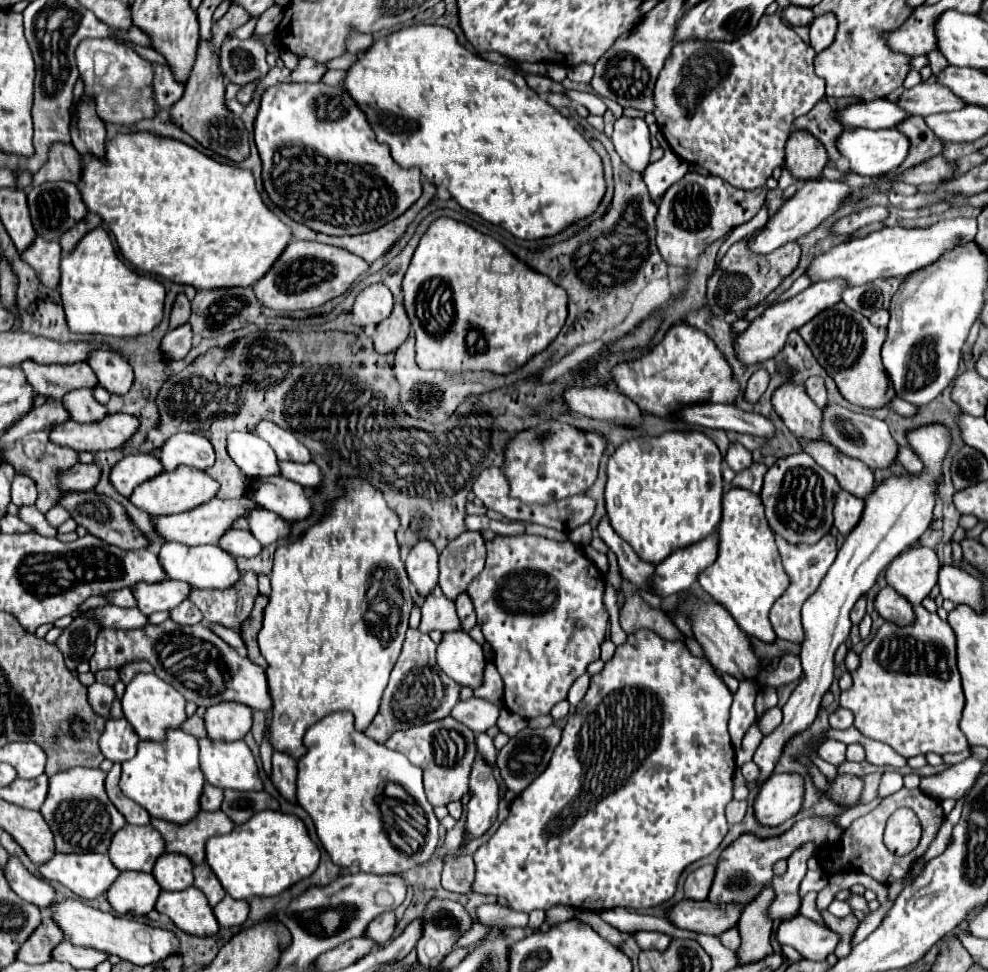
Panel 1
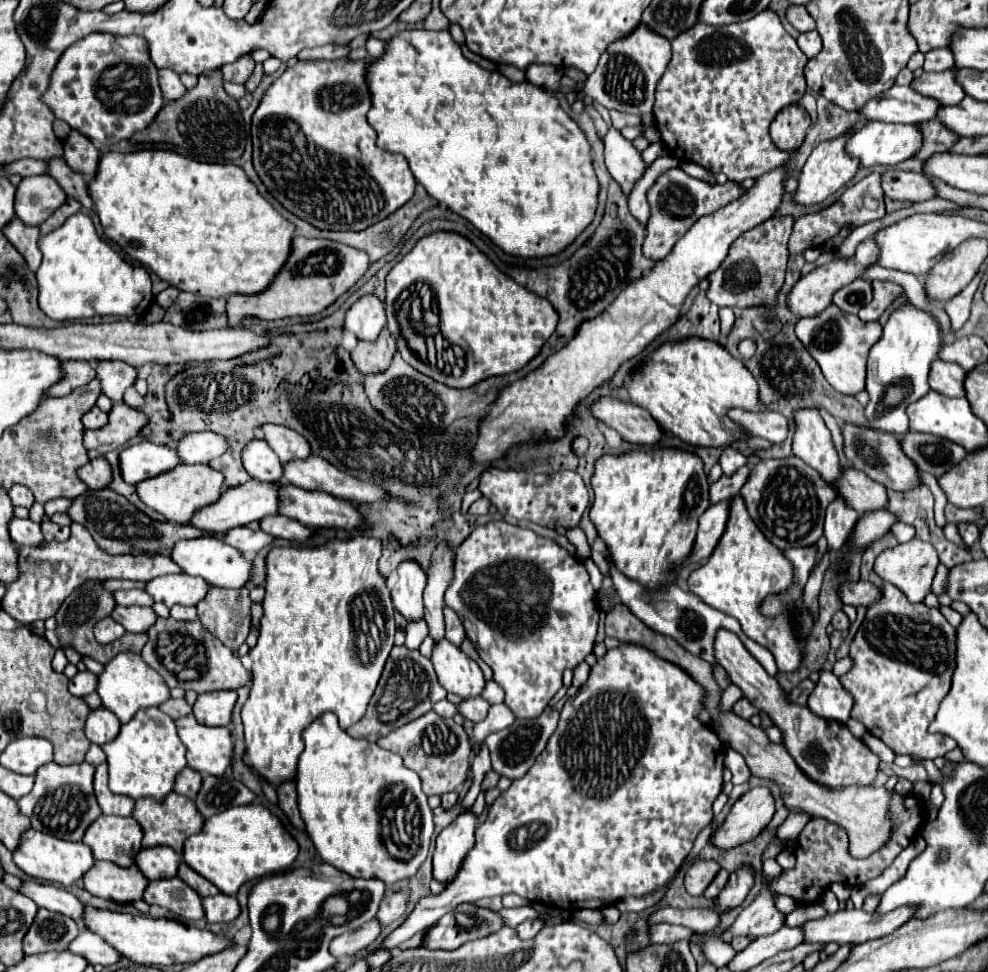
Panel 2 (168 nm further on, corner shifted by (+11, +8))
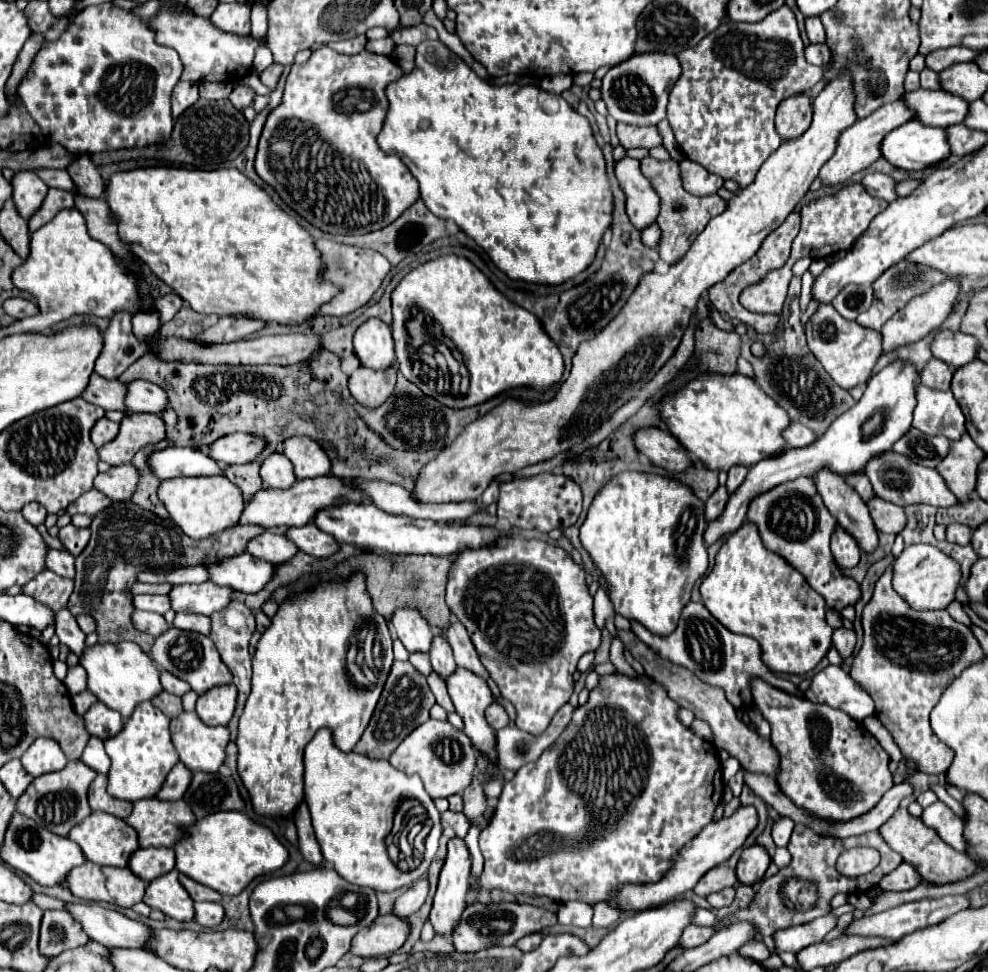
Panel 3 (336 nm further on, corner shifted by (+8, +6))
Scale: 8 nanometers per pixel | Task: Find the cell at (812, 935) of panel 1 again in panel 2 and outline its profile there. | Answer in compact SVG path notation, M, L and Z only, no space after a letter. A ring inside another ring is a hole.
M896 908L884 916L880 914L868 914L864 910L838 910L834 914L826 914L824 918L820 920L810 920L802 926L804 930L804 940L806 942L824 942L824 944L830 944L830 942L836 942L840 946L844 944L862 944L862 942L868 942L868 940L876 940L876 938L882 938L882 936L888 936L892 934L894 930L898 930L904 922L908 922L912 918L912 908Z

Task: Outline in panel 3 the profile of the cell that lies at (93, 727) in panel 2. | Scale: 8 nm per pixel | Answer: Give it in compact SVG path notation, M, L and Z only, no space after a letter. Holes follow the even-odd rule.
M95 702L87 712L85 712L85 728L89 734L107 740L113 738L123 730L123 720L119 718L119 712L111 710L109 706L103 706L103 702Z

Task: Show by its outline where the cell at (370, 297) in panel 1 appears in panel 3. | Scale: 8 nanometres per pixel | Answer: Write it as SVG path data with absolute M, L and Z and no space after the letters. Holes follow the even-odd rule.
M381 318L365 320L353 336L353 346L361 364L373 370L387 368L393 364L395 354L393 354L391 326L385 324Z

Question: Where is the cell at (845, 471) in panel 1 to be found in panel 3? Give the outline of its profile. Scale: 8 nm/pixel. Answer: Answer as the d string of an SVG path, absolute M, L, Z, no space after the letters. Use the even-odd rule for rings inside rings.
M873 496L867 500L871 518L875 522L875 528L879 532L889 532L889 534L897 534L903 528L905 522L905 514L903 508L897 504L891 504L879 496Z

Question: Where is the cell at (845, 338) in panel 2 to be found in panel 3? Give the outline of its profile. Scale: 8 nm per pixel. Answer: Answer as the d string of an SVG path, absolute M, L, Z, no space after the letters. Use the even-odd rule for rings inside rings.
M821 304L817 312L809 318L805 326L807 344L813 356L823 364L823 368L829 372L829 376L845 390L851 390L855 386L865 384L871 378L871 372L883 354L883 338L881 332L863 328L857 322L845 320L833 306Z

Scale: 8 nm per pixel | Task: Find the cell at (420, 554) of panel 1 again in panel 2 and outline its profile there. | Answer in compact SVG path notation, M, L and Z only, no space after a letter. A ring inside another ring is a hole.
M402 562L398 566L396 584L390 588L390 598L394 610L400 612L406 622L416 622L424 618L422 594L426 588L426 576L416 562Z

